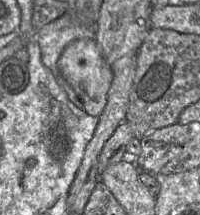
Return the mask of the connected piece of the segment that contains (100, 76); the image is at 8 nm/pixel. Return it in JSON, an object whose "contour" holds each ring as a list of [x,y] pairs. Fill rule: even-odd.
{"contour":[[[82,38],[70,42],[63,50],[58,68],[83,103],[83,110],[94,117],[99,117],[107,103],[107,94],[113,79],[111,66],[104,59],[95,38]]]}

